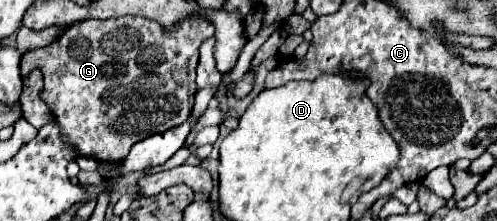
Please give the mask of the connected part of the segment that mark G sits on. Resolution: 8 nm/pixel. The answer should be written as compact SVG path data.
M122 16L108 20L84 20L66 28L66 32L52 44L26 52L22 56L22 76L38 68L44 76L42 100L48 104L56 122L64 130L68 144L80 152L80 156L94 158L98 162L122 162L132 144L180 126L188 120L194 108L196 94L196 66L200 44L214 36L215 27L200 18L184 18L172 30L164 30L158 22L144 16Z

